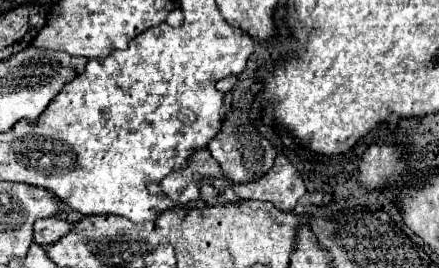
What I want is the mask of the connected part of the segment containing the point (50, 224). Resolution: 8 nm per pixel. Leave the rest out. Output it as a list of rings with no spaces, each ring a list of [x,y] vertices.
[[[46,218],[34,224],[34,242],[36,244],[52,244],[70,232],[70,224],[62,218]]]

